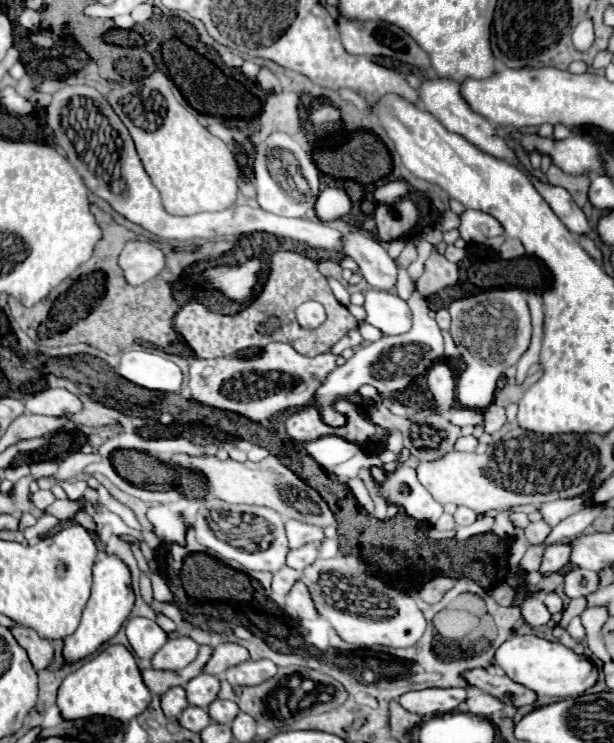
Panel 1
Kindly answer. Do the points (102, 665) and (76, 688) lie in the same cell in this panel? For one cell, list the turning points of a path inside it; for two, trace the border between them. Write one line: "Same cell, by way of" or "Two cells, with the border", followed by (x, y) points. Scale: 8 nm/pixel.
Same cell, by way of (83, 673)

